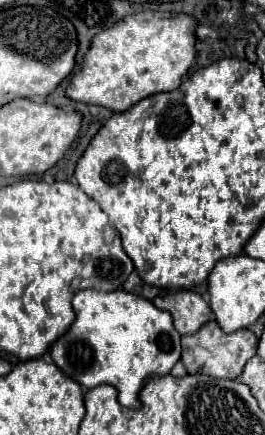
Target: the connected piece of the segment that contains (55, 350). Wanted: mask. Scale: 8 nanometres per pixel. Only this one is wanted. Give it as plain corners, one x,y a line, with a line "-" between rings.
83,289
71,299
75,321
59,341
49,347
55,365
71,379
85,387
101,383
117,389
117,401
123,407
139,407
139,389
149,375
167,375
181,357
181,335
173,327
171,315
157,309
151,301
117,291
91,291

